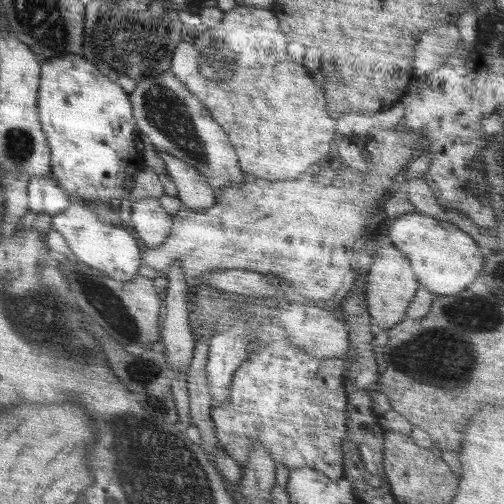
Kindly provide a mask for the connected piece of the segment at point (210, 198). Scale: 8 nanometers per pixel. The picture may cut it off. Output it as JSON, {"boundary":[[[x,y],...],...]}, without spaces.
{"boundary":[[[160,151],[158,156],[162,156],[162,161],[167,167],[166,170],[169,172],[173,184],[176,184],[178,190],[176,197],[184,206],[194,211],[200,211],[216,204],[216,194],[208,183],[210,180],[204,176],[202,171],[198,171],[194,166],[174,158],[164,151]]]}

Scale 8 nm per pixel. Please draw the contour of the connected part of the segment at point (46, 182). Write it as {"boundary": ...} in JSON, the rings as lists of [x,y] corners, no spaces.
{"boundary":[[[49,176],[32,177],[28,183],[27,196],[29,210],[36,214],[58,214],[71,204],[68,193]]]}

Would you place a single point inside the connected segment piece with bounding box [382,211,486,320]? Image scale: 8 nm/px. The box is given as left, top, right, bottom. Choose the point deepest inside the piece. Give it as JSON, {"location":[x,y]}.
{"location":[445,259]}

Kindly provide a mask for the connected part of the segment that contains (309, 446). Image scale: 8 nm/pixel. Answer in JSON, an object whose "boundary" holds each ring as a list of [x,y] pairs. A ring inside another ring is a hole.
{"boundary":[[[260,320],[258,328],[257,342],[262,342],[264,346],[255,347],[250,356],[240,364],[240,368],[236,368],[232,384],[228,386],[230,402],[218,404],[213,400],[210,407],[219,448],[237,460],[244,470],[250,457],[250,445],[254,441],[260,441],[268,455],[278,464],[284,464],[288,470],[310,467],[323,472],[332,480],[340,480],[344,471],[342,442],[347,436],[347,393],[344,382],[349,373],[349,359],[310,358],[306,352],[296,348],[288,338],[282,336],[284,330],[276,320]]]}

